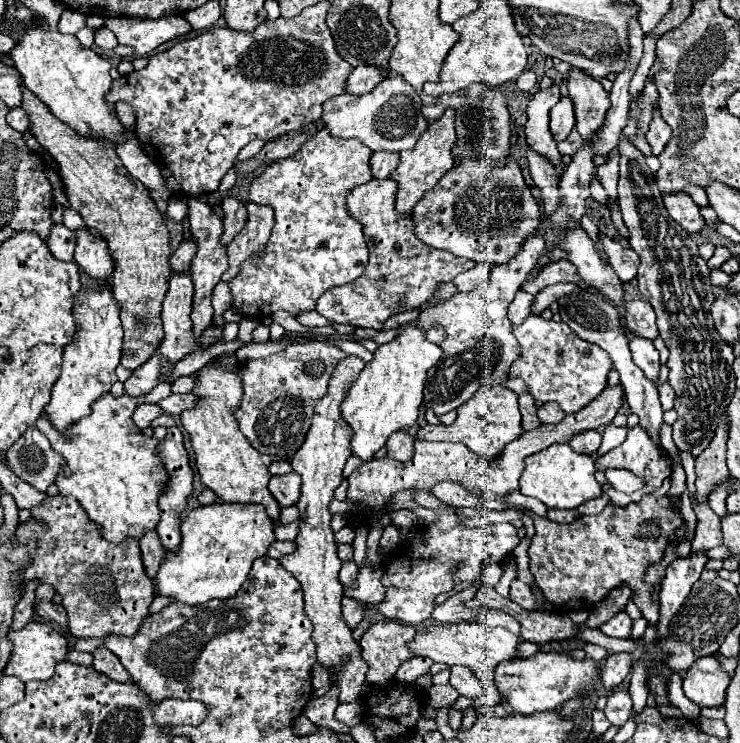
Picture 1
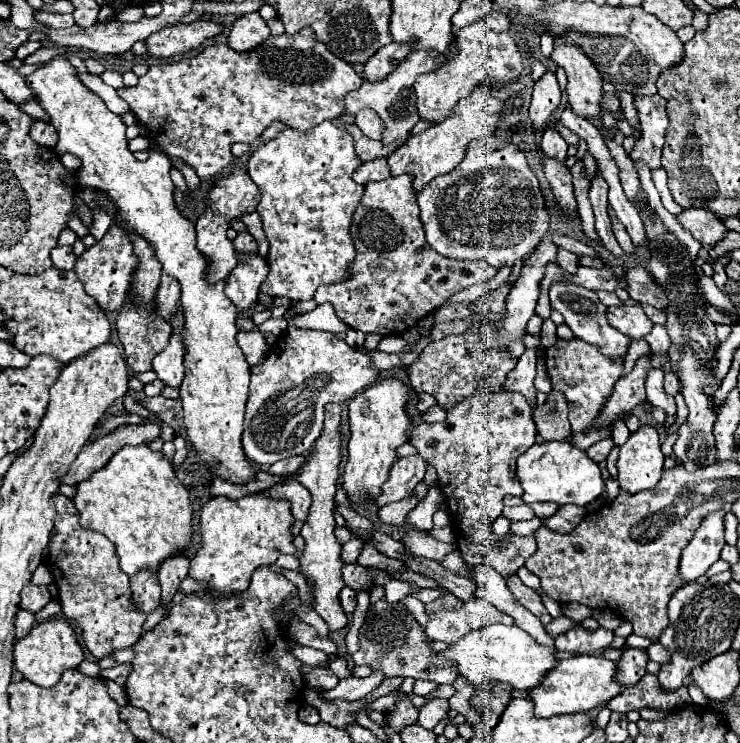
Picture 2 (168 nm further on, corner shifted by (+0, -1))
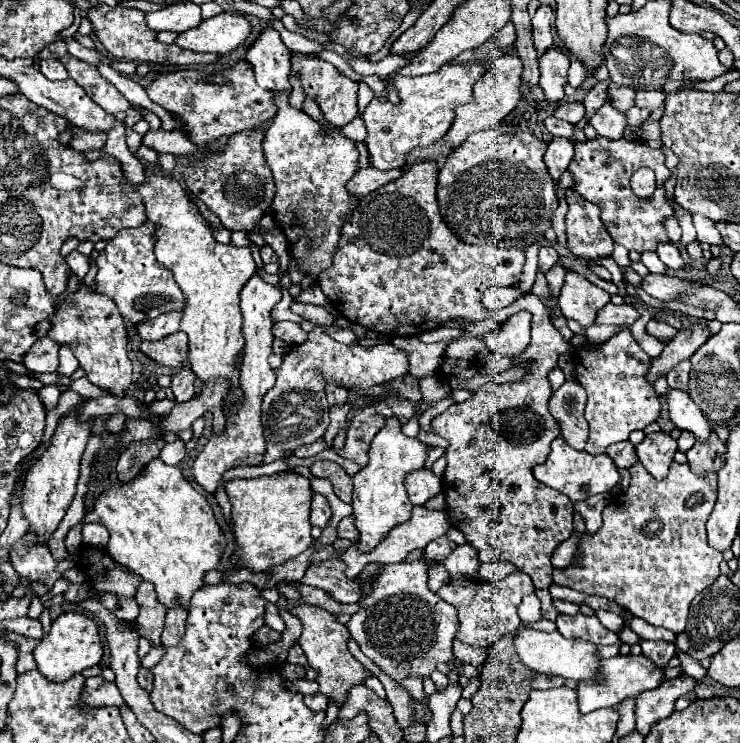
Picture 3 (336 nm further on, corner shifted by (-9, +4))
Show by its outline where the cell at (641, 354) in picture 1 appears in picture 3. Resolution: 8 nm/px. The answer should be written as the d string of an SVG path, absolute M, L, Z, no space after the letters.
M668 388L666 402L668 402L668 410L670 410L670 420L674 422L674 426L678 426L680 430L694 432L694 436L698 440L708 438L710 424L702 416L700 408L696 406L696 402L690 398L688 392L676 390L676 388Z

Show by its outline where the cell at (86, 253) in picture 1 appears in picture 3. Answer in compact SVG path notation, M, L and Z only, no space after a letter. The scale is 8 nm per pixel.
M144 222L138 228L120 230L120 234L112 240L108 240L106 248L98 254L98 276L96 276L96 290L100 294L110 296L120 314L128 322L144 322L148 318L156 318L162 312L168 310L182 310L184 296L180 294L180 288L176 286L172 272L158 264L154 256L154 242L156 236L152 234L152 224Z

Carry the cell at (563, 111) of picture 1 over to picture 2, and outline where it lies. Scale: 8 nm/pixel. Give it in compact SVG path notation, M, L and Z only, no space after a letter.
M551 125L543 133L541 151L545 153L547 159L557 159L557 161L565 161L567 159L567 143L563 141L563 137Z

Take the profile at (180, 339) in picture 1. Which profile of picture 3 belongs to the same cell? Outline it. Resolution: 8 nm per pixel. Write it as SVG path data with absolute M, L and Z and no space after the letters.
M182 366L182 370L174 372L171 376L171 389L177 402L186 402L194 396L194 380L196 374L190 366Z

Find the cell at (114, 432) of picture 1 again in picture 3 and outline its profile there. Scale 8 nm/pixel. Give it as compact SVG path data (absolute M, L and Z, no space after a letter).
M154 458L152 462L148 462L140 470L140 474L128 482L114 478L108 490L96 498L94 508L86 516L86 520L98 522L108 528L110 532L110 542L106 546L108 554L114 554L118 562L126 564L130 570L140 574L142 580L152 582L160 602L166 608L176 606L176 602L188 608L192 592L204 586L202 584L204 572L216 568L220 554L226 548L226 540L214 520L214 512L208 500L194 490L194 486L184 478L178 466L168 466L160 458Z

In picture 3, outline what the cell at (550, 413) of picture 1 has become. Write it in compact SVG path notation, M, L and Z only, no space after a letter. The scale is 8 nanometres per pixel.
M566 380L550 398L548 410L560 424L560 436L568 446L584 450L588 440L588 422L584 418L586 392L576 380Z

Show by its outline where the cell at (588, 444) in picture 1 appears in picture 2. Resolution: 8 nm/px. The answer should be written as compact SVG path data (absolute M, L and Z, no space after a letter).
M609 437L609 439L603 439L603 441L595 443L595 445L591 445L591 447L587 449L587 455L589 455L595 463L601 463L601 461L607 459L607 455L611 453L613 447L615 447L615 443L613 443L613 439Z

